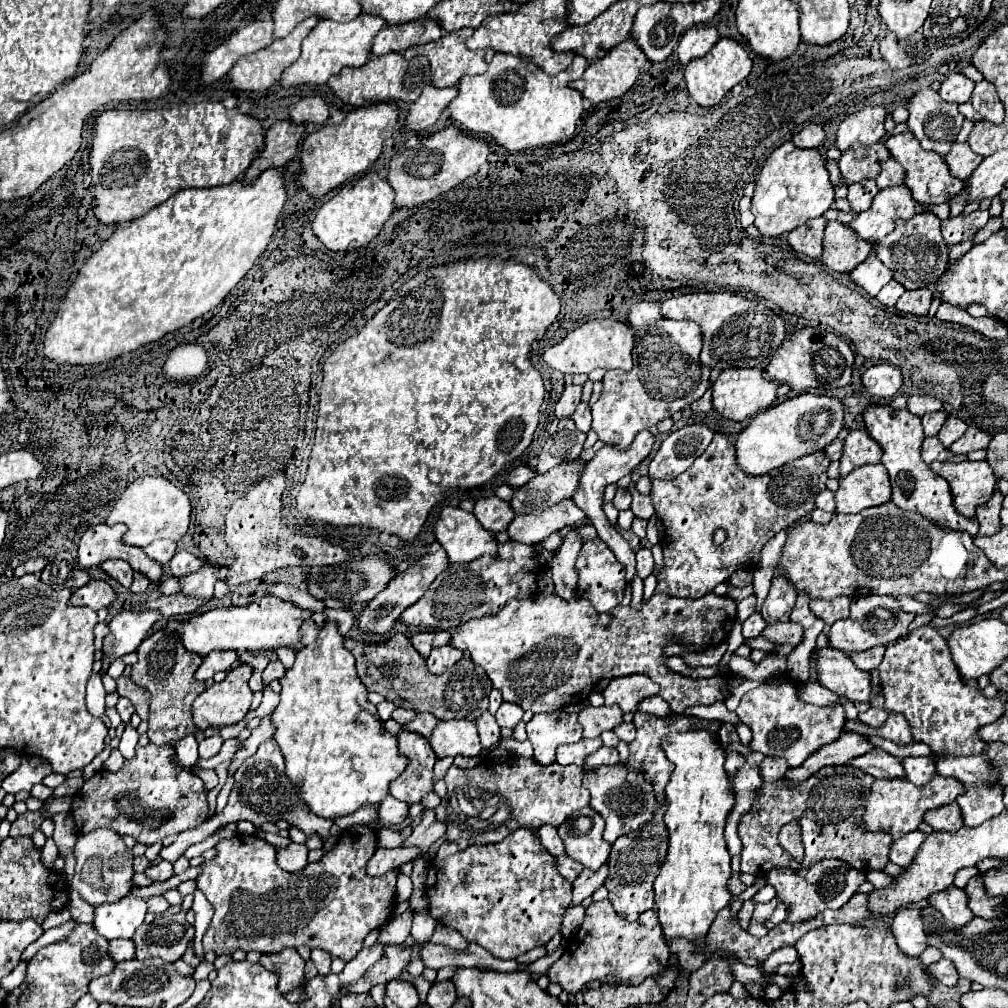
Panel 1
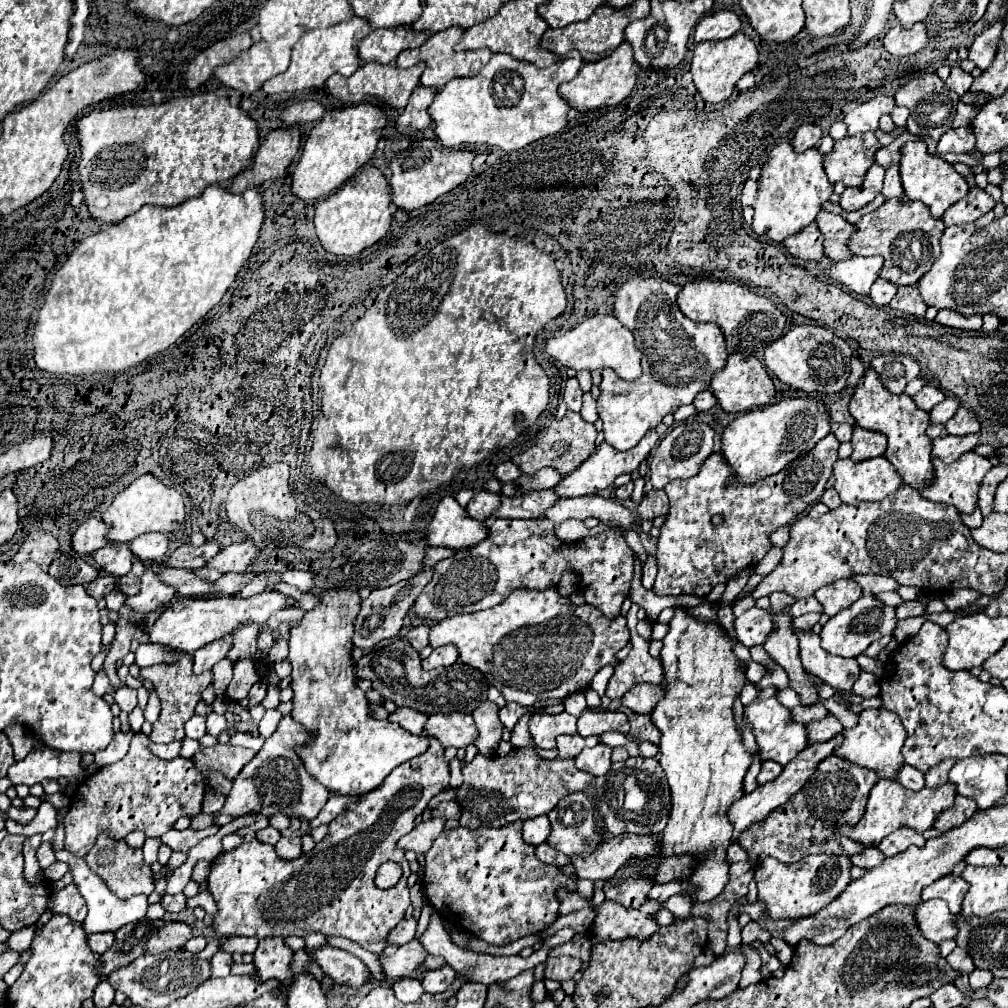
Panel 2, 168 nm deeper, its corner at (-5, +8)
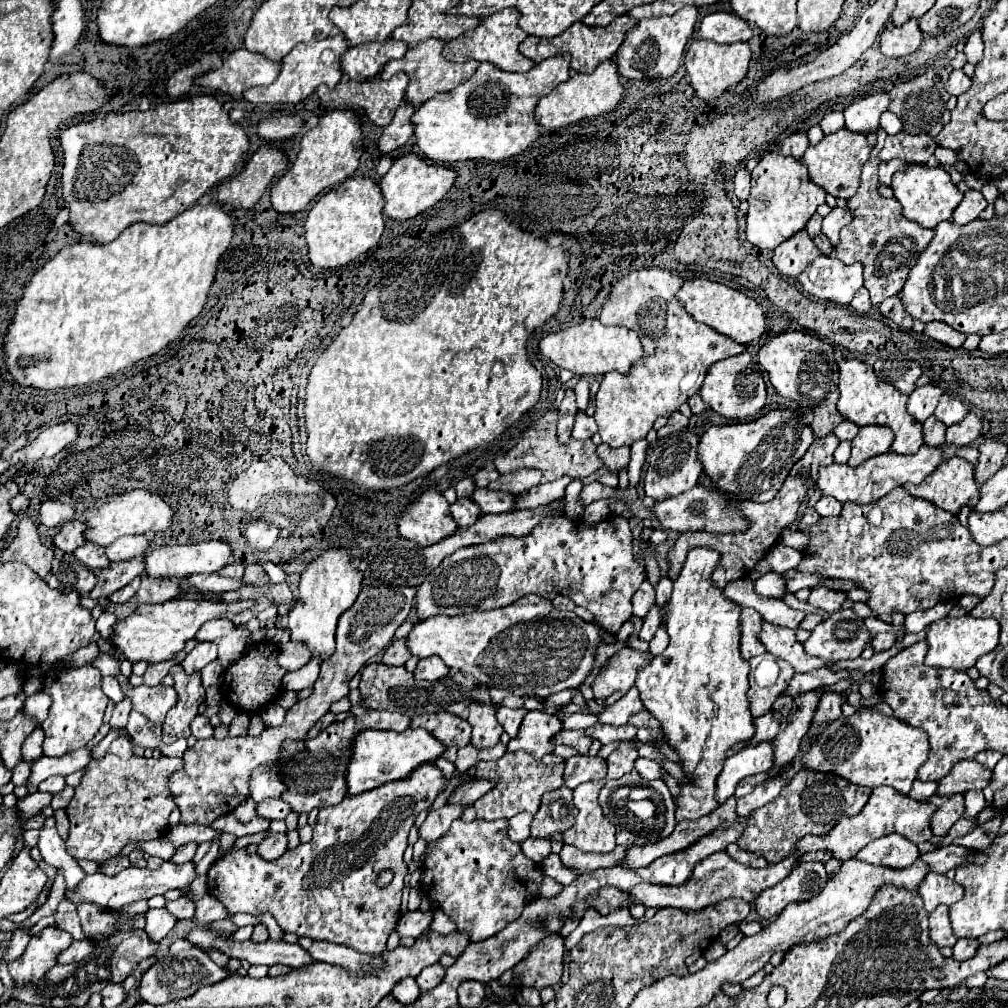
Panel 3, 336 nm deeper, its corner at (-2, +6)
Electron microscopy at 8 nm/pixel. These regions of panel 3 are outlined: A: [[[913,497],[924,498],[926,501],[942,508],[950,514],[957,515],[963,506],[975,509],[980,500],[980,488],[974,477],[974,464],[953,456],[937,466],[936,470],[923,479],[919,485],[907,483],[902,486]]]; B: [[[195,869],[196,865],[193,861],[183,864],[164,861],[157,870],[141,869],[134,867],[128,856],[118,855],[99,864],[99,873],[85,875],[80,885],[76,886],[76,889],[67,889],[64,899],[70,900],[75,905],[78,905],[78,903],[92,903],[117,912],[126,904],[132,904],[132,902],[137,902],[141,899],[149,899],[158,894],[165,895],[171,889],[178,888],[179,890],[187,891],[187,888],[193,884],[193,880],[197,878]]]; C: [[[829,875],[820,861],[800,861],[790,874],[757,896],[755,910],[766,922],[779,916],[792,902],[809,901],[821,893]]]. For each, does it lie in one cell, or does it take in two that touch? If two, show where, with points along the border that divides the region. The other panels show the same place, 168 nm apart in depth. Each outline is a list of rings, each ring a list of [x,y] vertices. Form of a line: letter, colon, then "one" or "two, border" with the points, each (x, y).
A: one
B: two, border (132, 864), (114, 875), (99, 873)
C: one

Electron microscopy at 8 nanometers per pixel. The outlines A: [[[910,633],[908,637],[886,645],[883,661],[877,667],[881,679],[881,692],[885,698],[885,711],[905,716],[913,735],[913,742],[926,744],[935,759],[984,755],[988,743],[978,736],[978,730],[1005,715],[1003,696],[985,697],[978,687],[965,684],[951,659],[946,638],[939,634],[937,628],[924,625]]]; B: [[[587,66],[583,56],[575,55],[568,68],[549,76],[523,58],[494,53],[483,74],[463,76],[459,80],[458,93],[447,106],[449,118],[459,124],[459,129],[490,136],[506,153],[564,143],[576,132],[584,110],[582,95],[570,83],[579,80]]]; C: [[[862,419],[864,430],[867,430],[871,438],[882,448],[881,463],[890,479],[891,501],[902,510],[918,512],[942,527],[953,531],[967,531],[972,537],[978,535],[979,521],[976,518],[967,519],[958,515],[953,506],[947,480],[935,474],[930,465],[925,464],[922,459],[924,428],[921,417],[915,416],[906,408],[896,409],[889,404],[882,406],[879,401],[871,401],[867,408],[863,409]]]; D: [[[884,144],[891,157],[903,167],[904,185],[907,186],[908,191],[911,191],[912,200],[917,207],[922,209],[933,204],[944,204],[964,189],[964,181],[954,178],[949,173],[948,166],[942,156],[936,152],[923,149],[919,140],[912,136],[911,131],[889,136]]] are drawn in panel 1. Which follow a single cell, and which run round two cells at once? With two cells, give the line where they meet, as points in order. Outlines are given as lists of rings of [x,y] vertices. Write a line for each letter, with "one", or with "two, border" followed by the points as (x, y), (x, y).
A: one
B: one
C: one
D: one

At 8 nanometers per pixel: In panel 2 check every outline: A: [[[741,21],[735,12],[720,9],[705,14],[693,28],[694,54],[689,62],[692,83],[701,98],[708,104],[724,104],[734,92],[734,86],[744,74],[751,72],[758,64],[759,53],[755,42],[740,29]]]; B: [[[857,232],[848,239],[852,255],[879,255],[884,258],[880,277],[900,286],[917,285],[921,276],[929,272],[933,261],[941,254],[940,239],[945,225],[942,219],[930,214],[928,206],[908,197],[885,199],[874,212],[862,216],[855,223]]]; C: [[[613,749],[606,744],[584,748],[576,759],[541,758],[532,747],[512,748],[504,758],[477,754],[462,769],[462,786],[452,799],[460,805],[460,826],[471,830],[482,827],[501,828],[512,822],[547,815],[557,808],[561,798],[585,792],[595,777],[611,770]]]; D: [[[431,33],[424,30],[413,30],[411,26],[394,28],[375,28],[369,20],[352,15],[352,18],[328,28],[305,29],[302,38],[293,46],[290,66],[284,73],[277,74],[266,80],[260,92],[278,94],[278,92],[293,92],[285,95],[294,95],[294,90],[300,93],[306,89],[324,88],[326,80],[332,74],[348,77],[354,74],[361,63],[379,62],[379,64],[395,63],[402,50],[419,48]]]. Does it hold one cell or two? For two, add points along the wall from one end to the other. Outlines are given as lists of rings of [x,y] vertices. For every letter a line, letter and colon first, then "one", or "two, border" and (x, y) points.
A: two, border (739, 31), (722, 40), (706, 40), (696, 44)
B: one
C: two, border (575, 759), (575, 765), (580, 770), (587, 771), (595, 776)
D: two, border (372, 28), (357, 46), (357, 54), (361, 62)

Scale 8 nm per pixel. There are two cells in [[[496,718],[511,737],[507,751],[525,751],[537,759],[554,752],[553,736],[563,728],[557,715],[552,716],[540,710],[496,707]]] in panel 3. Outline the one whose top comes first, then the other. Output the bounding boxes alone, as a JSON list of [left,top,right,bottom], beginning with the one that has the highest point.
[[496,706,528,738],[507,710,562,759]]

